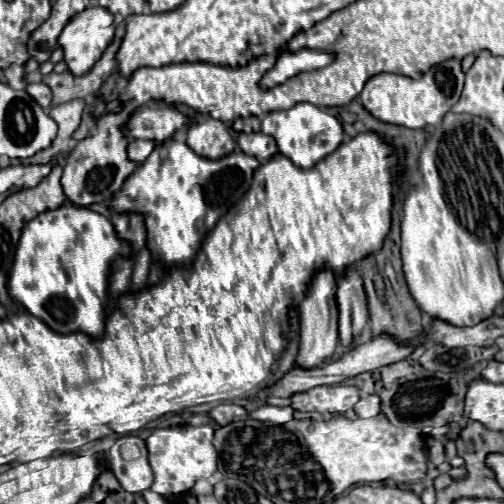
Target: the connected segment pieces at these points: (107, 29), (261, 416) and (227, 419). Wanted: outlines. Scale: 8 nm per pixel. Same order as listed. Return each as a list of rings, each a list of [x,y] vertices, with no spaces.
[[[94,6],[94,8],[86,8],[84,12],[76,14],[68,24],[66,28],[62,30],[60,38],[58,38],[58,44],[62,46],[64,50],[64,60],[68,64],[68,70],[74,74],[74,76],[84,76],[88,74],[94,64],[102,58],[104,50],[110,46],[110,42],[114,40],[114,22],[112,22],[112,14],[100,6]]]
[[[260,406],[260,408],[256,408],[256,410],[250,412],[250,418],[280,426],[280,424],[286,424],[292,418],[292,412],[294,410],[290,406],[284,406],[284,408],[278,408],[278,406]]]
[[[228,402],[228,404],[218,404],[218,406],[214,406],[214,408],[208,412],[208,416],[210,416],[210,420],[212,420],[214,424],[226,426],[226,424],[236,422],[236,420],[246,420],[246,418],[248,418],[248,412],[246,412],[242,406]]]

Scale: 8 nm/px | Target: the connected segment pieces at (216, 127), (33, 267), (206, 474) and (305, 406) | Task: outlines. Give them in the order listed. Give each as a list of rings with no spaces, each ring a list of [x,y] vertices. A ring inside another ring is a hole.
[[[208,118],[200,124],[190,126],[188,134],[186,134],[186,144],[204,158],[210,160],[218,160],[228,156],[230,152],[234,152],[234,140],[228,134],[226,126],[220,120]]]
[[[78,206],[48,210],[30,220],[20,236],[8,294],[52,330],[82,332],[94,340],[104,336],[104,308],[108,304],[108,268],[116,256],[130,256],[130,246],[120,242],[110,220]]]
[[[210,424],[202,426],[174,426],[174,428],[156,428],[148,440],[148,460],[154,472],[152,490],[168,498],[170,502],[180,500],[188,494],[200,478],[210,478],[216,472],[216,450],[214,450],[214,428]]]
[[[334,384],[334,386],[316,386],[304,392],[296,392],[290,398],[290,406],[294,410],[304,412],[330,412],[330,414],[344,414],[360,400],[360,388],[348,384]]]

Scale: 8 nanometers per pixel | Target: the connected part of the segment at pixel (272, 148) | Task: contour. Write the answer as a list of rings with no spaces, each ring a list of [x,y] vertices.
[[[242,132],[238,136],[238,146],[240,146],[240,150],[244,154],[254,156],[260,162],[270,160],[278,152],[276,140],[272,136],[268,136],[268,134],[262,134],[262,132],[256,132],[256,134],[244,134]]]

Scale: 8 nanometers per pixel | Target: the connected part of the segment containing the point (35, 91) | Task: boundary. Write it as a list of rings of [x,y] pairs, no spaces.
[[[44,82],[28,84],[28,86],[26,86],[26,92],[28,92],[42,108],[50,108],[50,102],[52,102],[52,90],[50,90]]]

